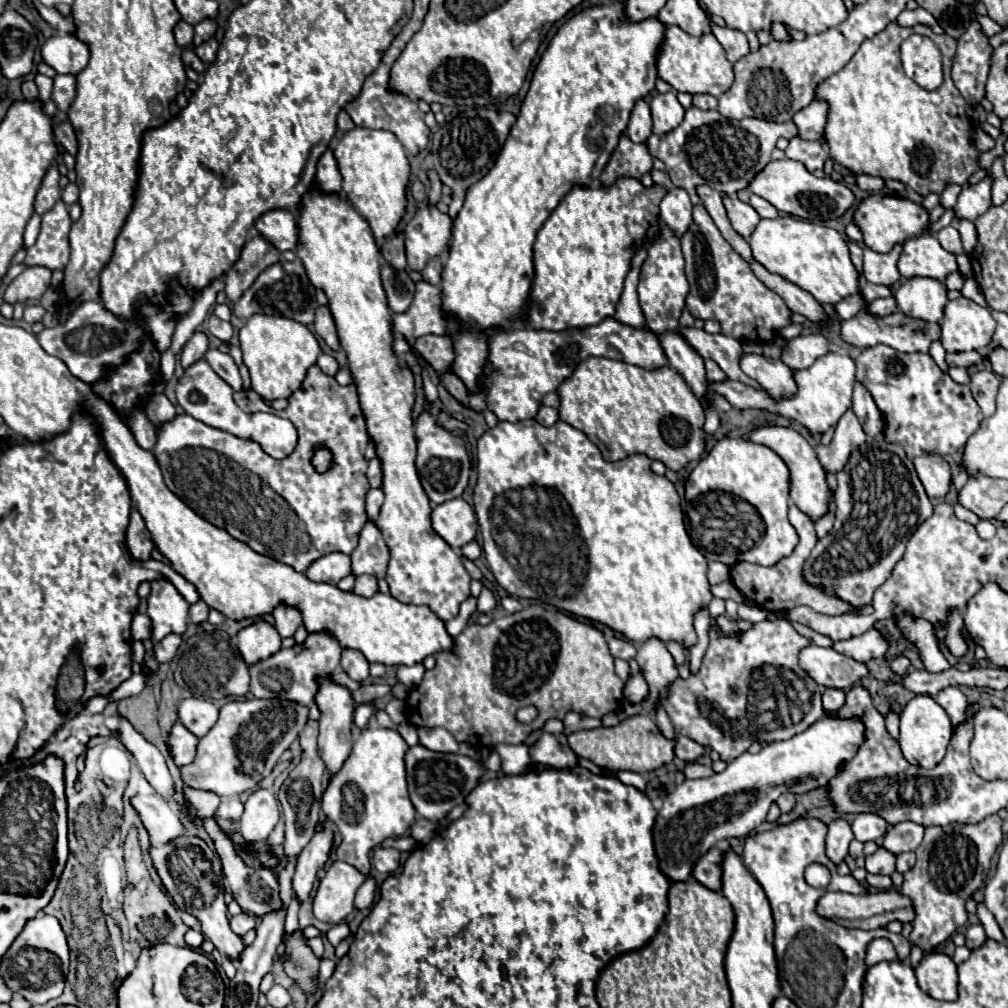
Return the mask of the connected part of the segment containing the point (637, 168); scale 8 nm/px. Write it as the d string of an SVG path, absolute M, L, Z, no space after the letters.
M625 134L619 138L619 146L615 148L609 164L601 174L601 184L611 186L617 178L637 178L651 170L651 154L647 154L645 144L631 142Z

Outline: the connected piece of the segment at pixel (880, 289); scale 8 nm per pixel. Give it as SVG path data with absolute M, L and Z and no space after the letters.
M865 282L863 284L863 298L867 302L873 302L875 298L883 298L883 296L889 296L891 290L887 286L877 286L877 284L871 284L871 282Z

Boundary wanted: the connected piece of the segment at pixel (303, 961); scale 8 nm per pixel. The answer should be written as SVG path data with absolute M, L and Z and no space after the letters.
M295 932L287 940L287 960L285 960L285 972L293 980L297 980L299 988L305 994L313 994L317 990L317 982L313 976L317 974L319 958L311 952L311 948L305 944L303 932Z

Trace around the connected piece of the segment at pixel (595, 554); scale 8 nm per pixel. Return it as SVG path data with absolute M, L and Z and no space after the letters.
M523 420L523 422L499 422L495 428L487 430L477 442L477 458L479 458L479 478L473 492L473 508L475 516L483 534L483 550L489 562L491 572L495 574L497 582L517 598L531 598L555 606L557 610L571 612L575 616L587 618L591 622L599 622L609 626L611 630L623 634L631 642L645 642L649 638L659 638L661 642L679 642L683 648L691 648L697 642L697 634L693 628L693 618L701 608L707 608L713 594L711 584L707 580L707 560L689 540L685 530L684 512L681 499L675 486L665 478L651 472L651 460L643 454L635 454L631 458L619 462L605 462L599 448L577 428L559 420L555 426L547 428L537 420Z

